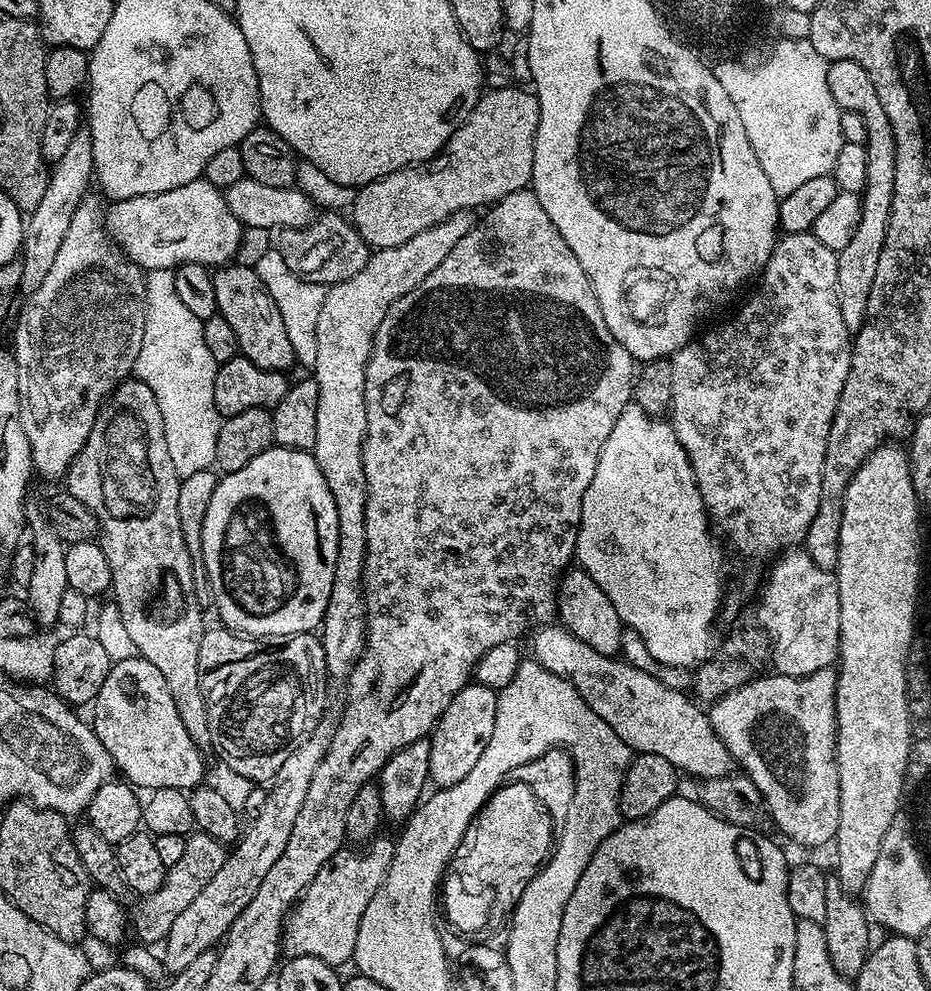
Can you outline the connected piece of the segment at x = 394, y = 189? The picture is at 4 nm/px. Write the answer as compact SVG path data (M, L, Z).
M516 87L485 91L468 116L468 121L444 143L442 151L426 163L414 164L411 168L400 168L365 184L357 191L356 201L350 209L350 223L366 241L369 249L402 246L402 242L410 242L414 234L422 234L422 230L438 226L438 222L450 218L450 214L477 210L476 208L480 207L483 209L510 194L525 191L531 185L534 170L534 138L538 134L540 107L535 91L528 89L527 92L524 88Z

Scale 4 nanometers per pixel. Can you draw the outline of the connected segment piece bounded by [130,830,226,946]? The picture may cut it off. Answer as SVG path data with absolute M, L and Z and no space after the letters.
M193 831L186 839L186 850L182 850L182 858L166 869L163 886L154 890L154 894L143 897L136 913L131 913L130 928L136 931L135 939L147 946L156 946L167 940L170 926L174 926L174 918L178 918L178 914L182 914L182 910L194 902L194 897L204 889L206 882L210 882L210 878L222 870L225 855L225 845L210 838L205 832Z

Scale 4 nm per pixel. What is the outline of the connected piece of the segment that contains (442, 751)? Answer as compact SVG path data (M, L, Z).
M470 682L454 698L450 698L450 706L442 710L436 720L436 726L430 733L430 774L429 781L437 789L454 786L454 782L462 782L470 770L474 770L478 758L482 758L482 750L486 750L486 742L490 742L490 734L494 734L494 714L496 713L497 689L487 688L481 684Z

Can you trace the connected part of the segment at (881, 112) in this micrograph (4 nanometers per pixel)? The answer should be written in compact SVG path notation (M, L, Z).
M833 60L829 63L826 82L830 86L830 94L834 94L834 102L841 110L853 112L862 118L862 126L866 126L866 186L860 196L860 217L854 230L854 238L846 242L836 257L838 262L838 310L842 310L842 322L846 322L849 334L855 334L864 324L866 318L866 302L870 302L870 289L874 287L874 274L878 274L878 258L882 254L882 242L886 242L886 226L890 222L890 210L894 198L894 166L896 165L896 143L894 132L890 126L890 118L886 118L886 110L878 99L878 90L874 86L870 74L858 66L858 62L849 60Z

